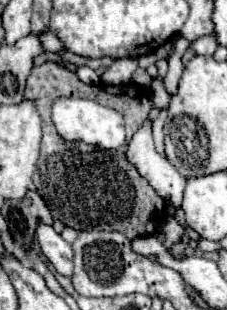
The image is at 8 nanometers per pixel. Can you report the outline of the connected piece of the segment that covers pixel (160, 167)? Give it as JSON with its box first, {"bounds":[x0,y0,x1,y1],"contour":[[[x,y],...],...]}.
{"bounds":[126,120,186,228],"contour":[[[146,120],[132,136],[132,140],[128,142],[126,158],[138,170],[138,174],[142,174],[142,178],[146,178],[148,184],[170,206],[176,208],[176,220],[186,228],[184,214],[180,210],[186,180],[174,170],[174,166],[162,154],[158,154],[152,140],[152,120]]]}

